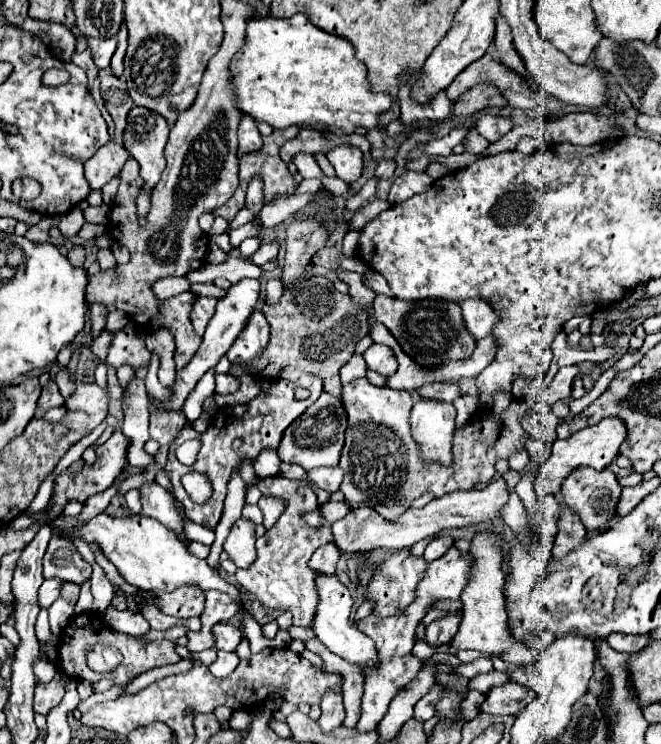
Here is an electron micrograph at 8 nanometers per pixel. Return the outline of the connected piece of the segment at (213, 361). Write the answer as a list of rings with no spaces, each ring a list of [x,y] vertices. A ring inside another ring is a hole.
[[[244,278],[244,280],[240,280],[236,286],[232,286],[224,298],[218,300],[216,314],[214,314],[212,320],[208,322],[208,328],[206,328],[206,332],[204,332],[204,336],[202,336],[204,340],[202,340],[198,352],[192,356],[192,360],[190,360],[182,370],[176,370],[176,382],[174,382],[174,386],[172,386],[172,396],[170,396],[168,400],[162,400],[162,402],[152,402],[156,408],[170,412],[170,410],[180,410],[180,408],[184,406],[184,400],[186,400],[188,394],[194,390],[196,382],[206,374],[208,368],[212,368],[212,366],[218,364],[218,360],[228,352],[228,348],[232,346],[232,342],[236,340],[236,336],[242,332],[242,328],[244,328],[248,316],[250,316],[252,310],[254,310],[254,304],[256,304],[258,296],[260,296],[260,282],[258,282],[258,280]]]

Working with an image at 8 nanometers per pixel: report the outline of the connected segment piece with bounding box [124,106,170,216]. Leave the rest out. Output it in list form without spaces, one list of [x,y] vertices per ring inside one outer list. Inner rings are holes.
[[[134,106],[130,112],[128,112],[128,120],[126,120],[126,128],[124,128],[124,148],[128,150],[128,154],[138,162],[140,166],[140,176],[144,180],[144,186],[142,186],[142,192],[138,194],[138,212],[140,216],[146,216],[148,214],[148,208],[150,208],[150,194],[152,194],[152,188],[156,186],[156,182],[160,180],[162,176],[162,170],[166,168],[166,160],[164,160],[164,146],[166,146],[166,140],[168,140],[168,124],[162,116],[158,116],[156,112],[148,110],[148,108],[140,108],[140,106]]]

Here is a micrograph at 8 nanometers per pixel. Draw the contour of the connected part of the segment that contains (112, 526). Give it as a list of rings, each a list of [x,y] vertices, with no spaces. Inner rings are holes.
[[[98,514],[96,518],[90,518],[88,522],[74,526],[70,530],[64,528],[52,528],[54,534],[70,538],[70,540],[84,540],[86,544],[98,544],[102,554],[116,566],[118,574],[132,586],[140,590],[164,590],[172,592],[182,584],[194,584],[202,590],[220,590],[230,594],[234,600],[240,600],[240,594],[236,586],[230,586],[224,582],[208,564],[206,560],[200,560],[192,556],[186,546],[176,538],[176,534],[168,528],[164,528],[158,520],[146,518],[146,516],[134,516],[134,518],[110,518],[108,514]]]

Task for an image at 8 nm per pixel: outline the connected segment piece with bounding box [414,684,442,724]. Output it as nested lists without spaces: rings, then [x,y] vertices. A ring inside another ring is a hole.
[[[438,684],[438,686],[432,688],[430,694],[426,694],[426,696],[416,704],[416,708],[414,708],[414,718],[416,718],[416,722],[422,722],[422,724],[424,724],[426,720],[430,720],[430,718],[434,716],[434,704],[438,702],[440,692],[442,692],[442,686]]]

